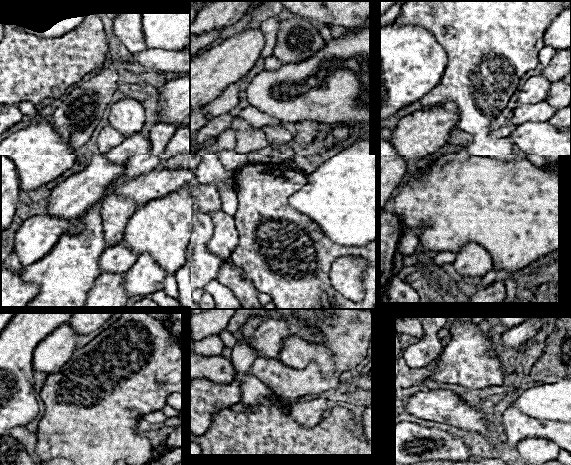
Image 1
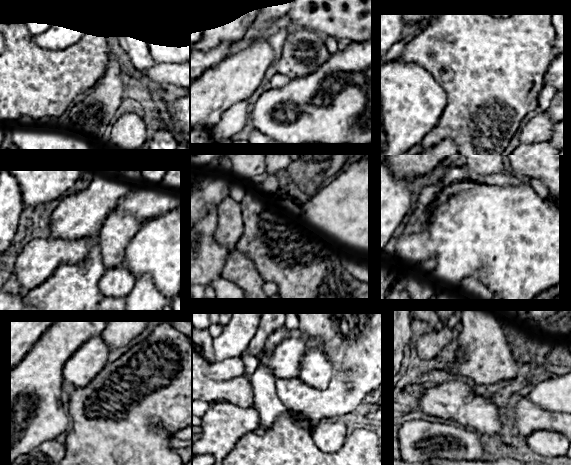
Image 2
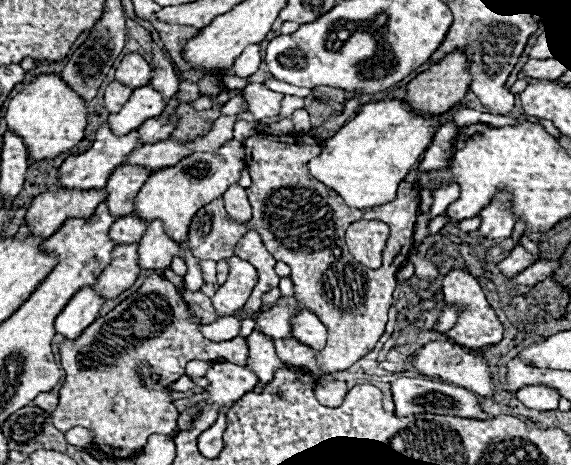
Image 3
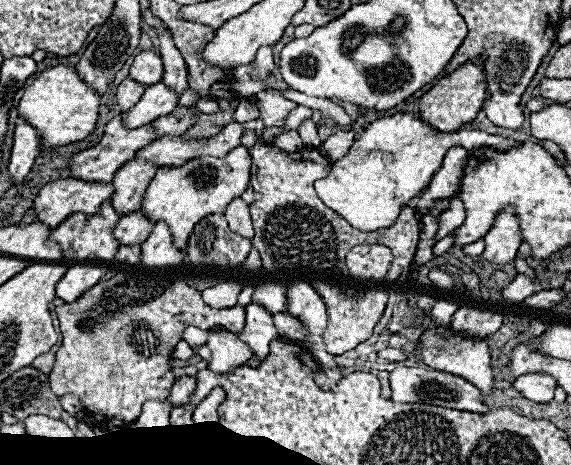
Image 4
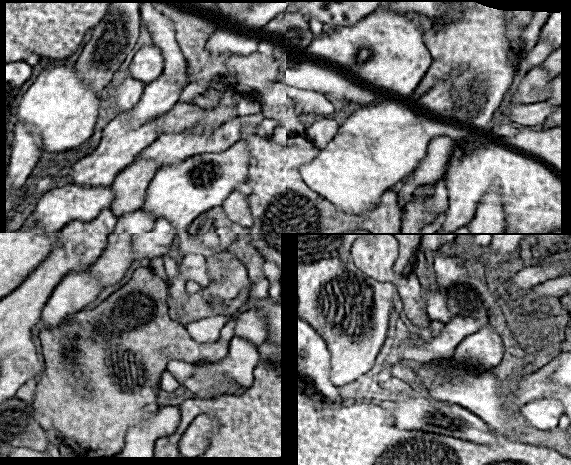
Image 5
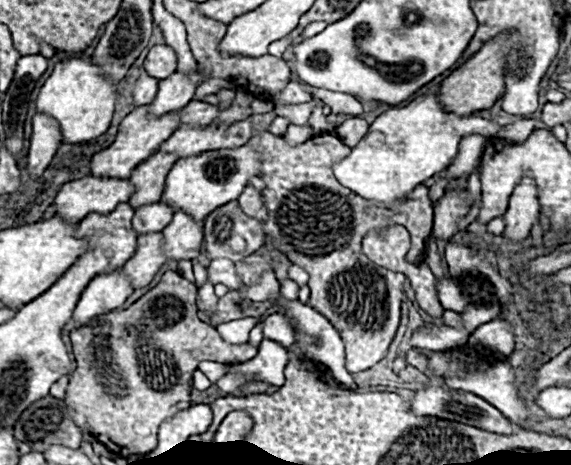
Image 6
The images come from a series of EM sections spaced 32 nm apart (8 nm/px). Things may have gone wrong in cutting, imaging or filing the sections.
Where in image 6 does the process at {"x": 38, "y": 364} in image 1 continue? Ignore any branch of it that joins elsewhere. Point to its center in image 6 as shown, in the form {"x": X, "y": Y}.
{"x": 106, "y": 292}

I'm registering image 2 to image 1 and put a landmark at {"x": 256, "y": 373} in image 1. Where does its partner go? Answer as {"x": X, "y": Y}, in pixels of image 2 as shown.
{"x": 278, "y": 394}

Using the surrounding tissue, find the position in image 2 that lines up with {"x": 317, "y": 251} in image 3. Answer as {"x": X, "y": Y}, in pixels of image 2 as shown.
{"x": 309, "y": 266}

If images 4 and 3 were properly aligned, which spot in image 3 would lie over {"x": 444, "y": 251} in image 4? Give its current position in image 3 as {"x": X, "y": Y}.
{"x": 442, "y": 225}

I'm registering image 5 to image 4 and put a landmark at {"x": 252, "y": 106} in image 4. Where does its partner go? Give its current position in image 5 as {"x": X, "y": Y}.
{"x": 252, "y": 99}

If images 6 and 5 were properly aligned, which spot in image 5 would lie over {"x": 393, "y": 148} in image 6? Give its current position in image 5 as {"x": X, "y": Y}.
{"x": 362, "y": 150}

